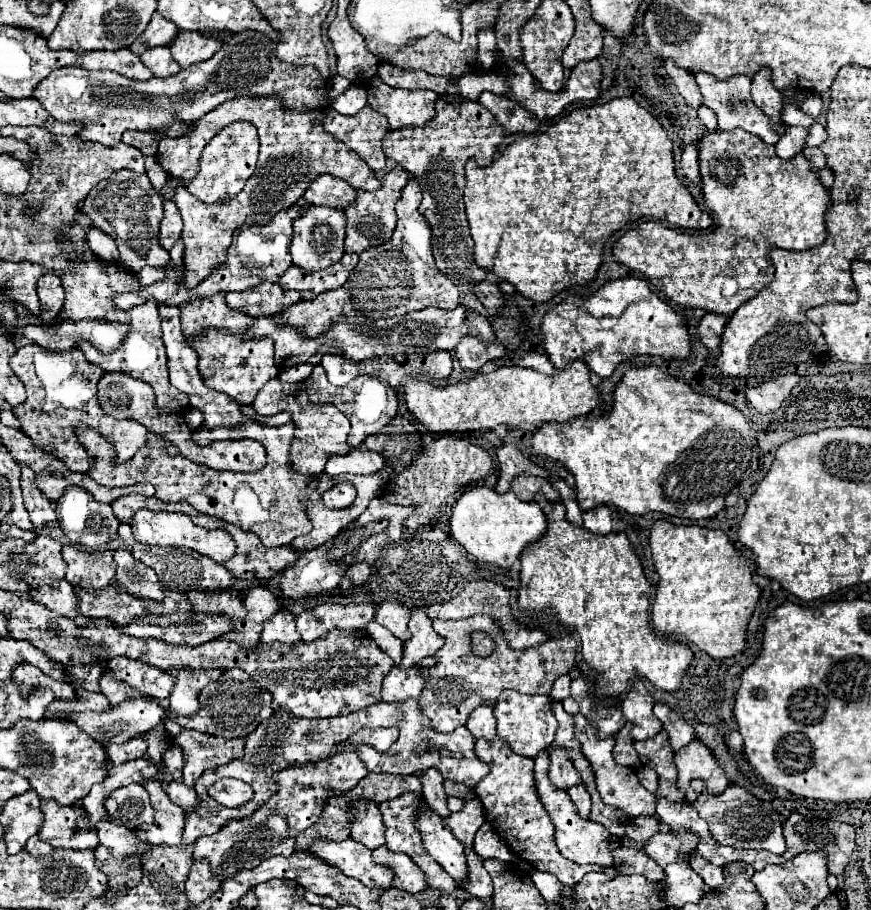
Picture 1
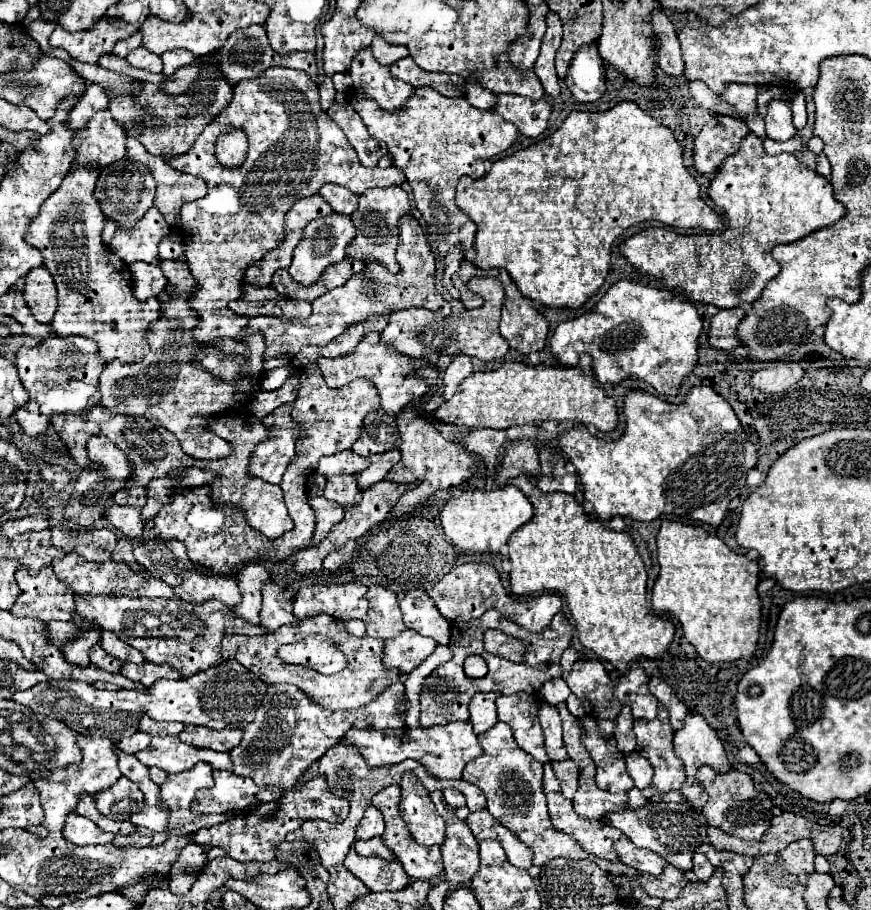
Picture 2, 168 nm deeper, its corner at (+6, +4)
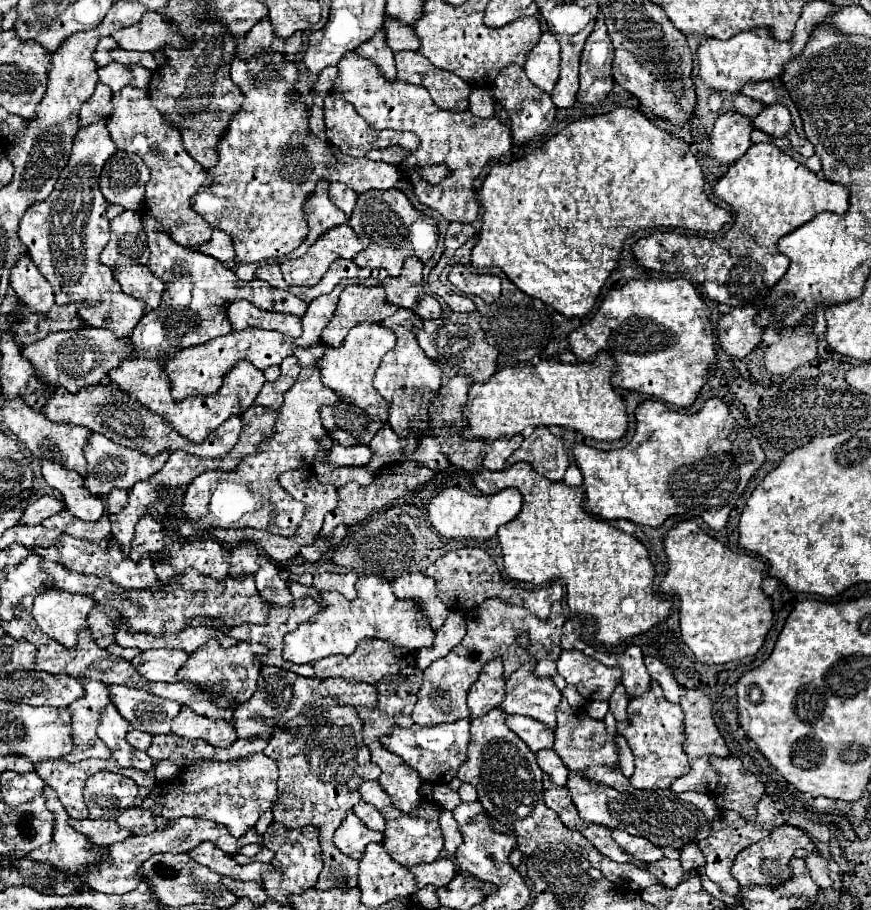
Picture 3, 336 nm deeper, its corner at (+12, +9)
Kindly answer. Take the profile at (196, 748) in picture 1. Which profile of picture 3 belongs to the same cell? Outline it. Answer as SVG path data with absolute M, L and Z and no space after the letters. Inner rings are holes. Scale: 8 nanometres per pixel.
M182 707L182 711L174 717L172 733L186 739L204 739L214 747L230 747L238 739L230 723L206 719L196 715L190 707Z

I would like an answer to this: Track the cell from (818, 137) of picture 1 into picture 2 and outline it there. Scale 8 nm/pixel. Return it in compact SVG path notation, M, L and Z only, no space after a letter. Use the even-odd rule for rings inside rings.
M772 100L768 104L768 112L766 112L764 120L766 120L766 134L772 140L782 142L782 140L788 140L798 134L798 130L792 124L790 106L782 100Z

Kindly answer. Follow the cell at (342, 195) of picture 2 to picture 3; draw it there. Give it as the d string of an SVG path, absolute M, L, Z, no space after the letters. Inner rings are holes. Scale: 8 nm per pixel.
M332 183L330 185L330 191L328 191L328 197L332 199L332 203L342 209L346 215L352 213L354 205L356 205L356 199L358 199L358 193L354 193L348 185L344 183Z

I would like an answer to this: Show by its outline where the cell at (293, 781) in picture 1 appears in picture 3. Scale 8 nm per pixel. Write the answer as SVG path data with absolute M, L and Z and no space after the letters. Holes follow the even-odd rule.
M470 719L456 721L454 725L412 725L410 729L394 729L392 735L382 737L380 741L388 751L402 757L404 763L410 765L422 781L450 783L456 777L460 765L466 761L466 747L470 743Z

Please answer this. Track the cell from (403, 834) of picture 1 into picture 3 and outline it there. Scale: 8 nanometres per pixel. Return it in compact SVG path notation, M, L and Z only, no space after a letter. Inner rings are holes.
M366 781L364 785L360 785L360 795L366 803L372 803L386 819L386 831L384 831L384 849L390 853L390 857L394 857L394 861L402 863L402 865L420 865L420 863L432 863L438 859L444 841L442 841L442 831L440 831L440 823L438 823L438 805L434 805L434 801L428 799L420 799L420 805L412 811L412 813L404 813L398 811L392 801L386 797L386 793L382 793L382 787L376 781Z

